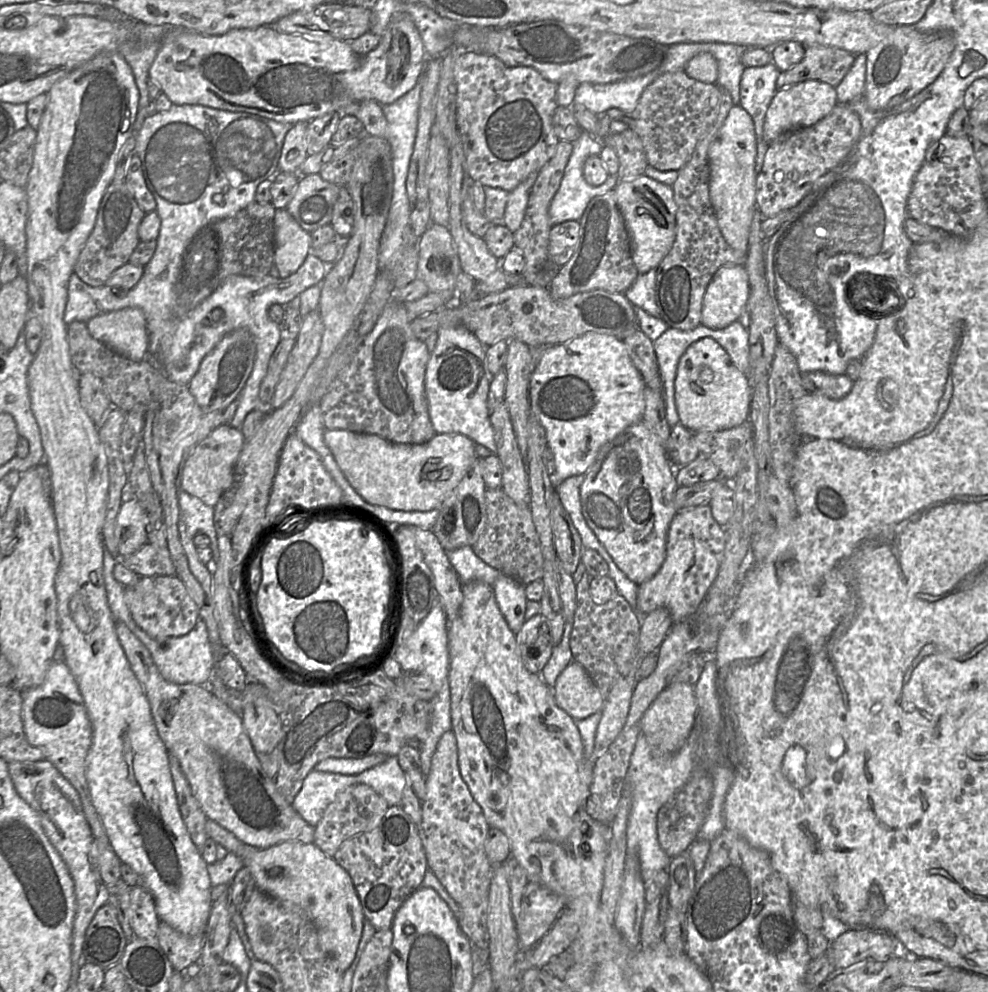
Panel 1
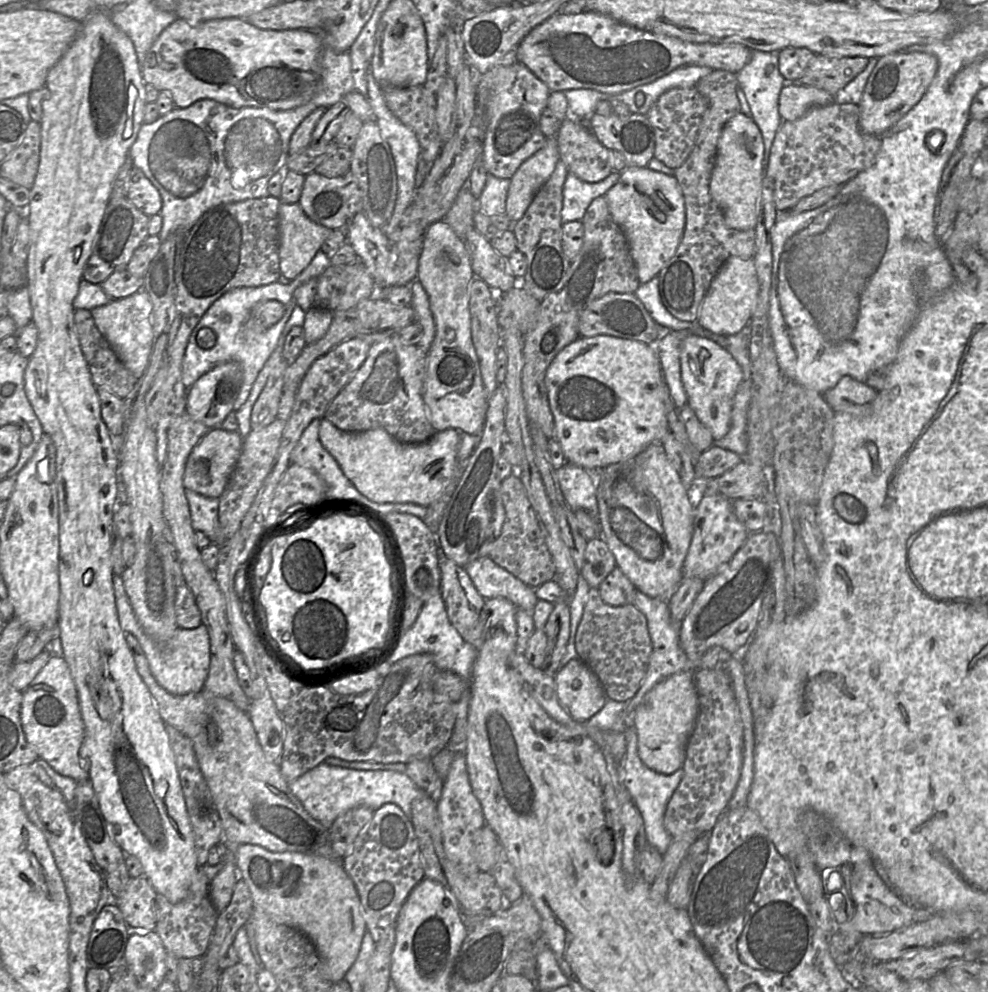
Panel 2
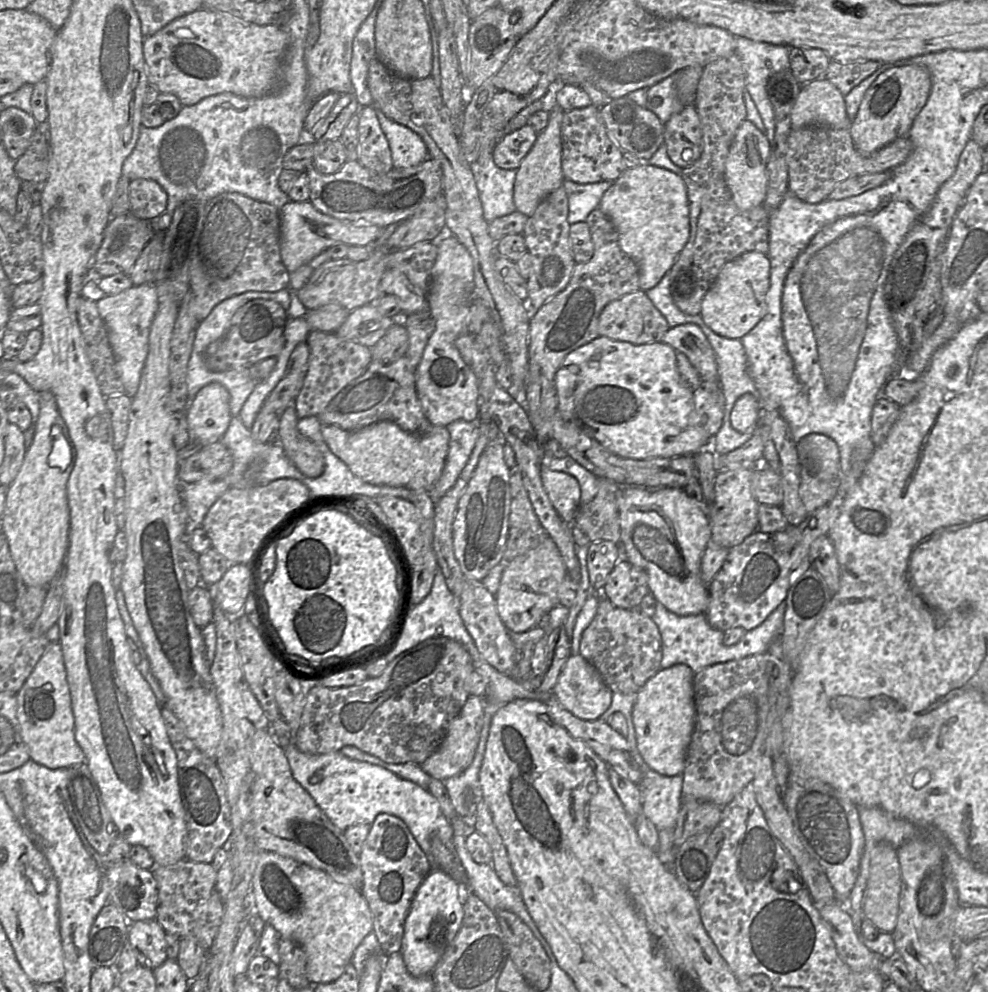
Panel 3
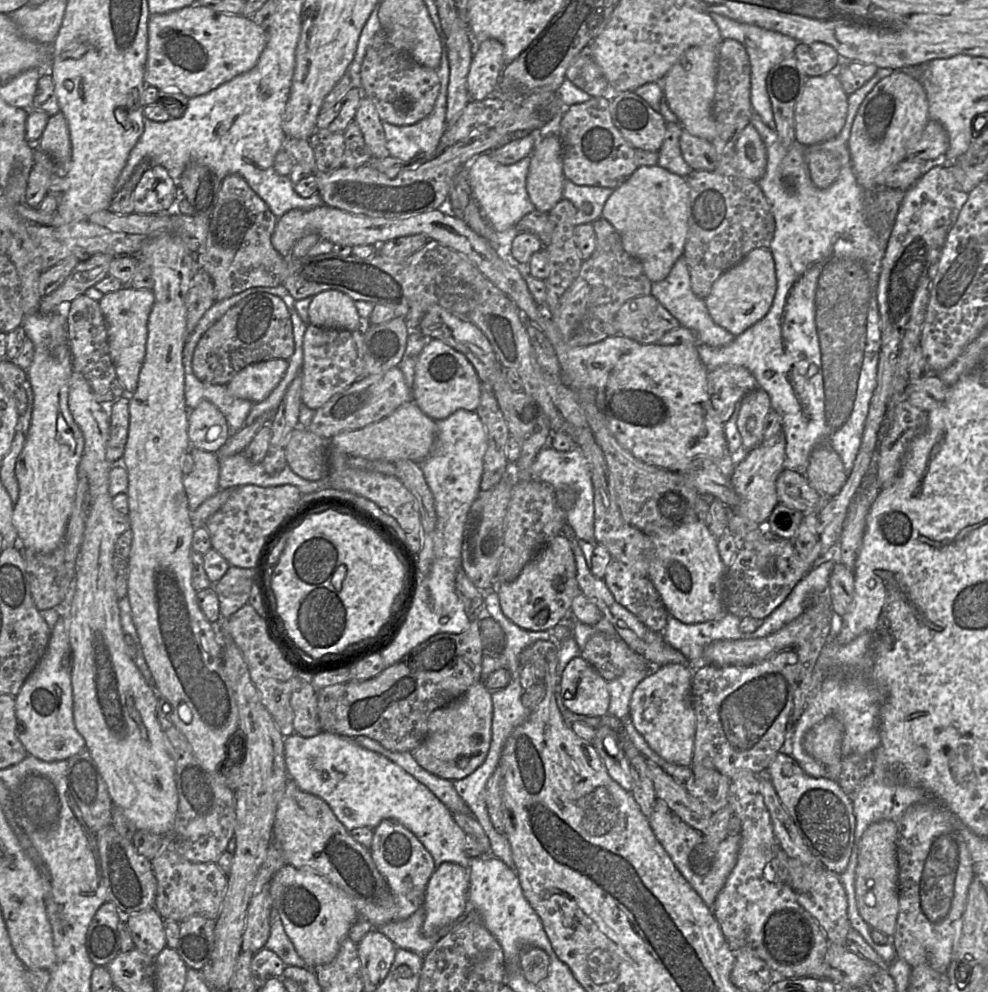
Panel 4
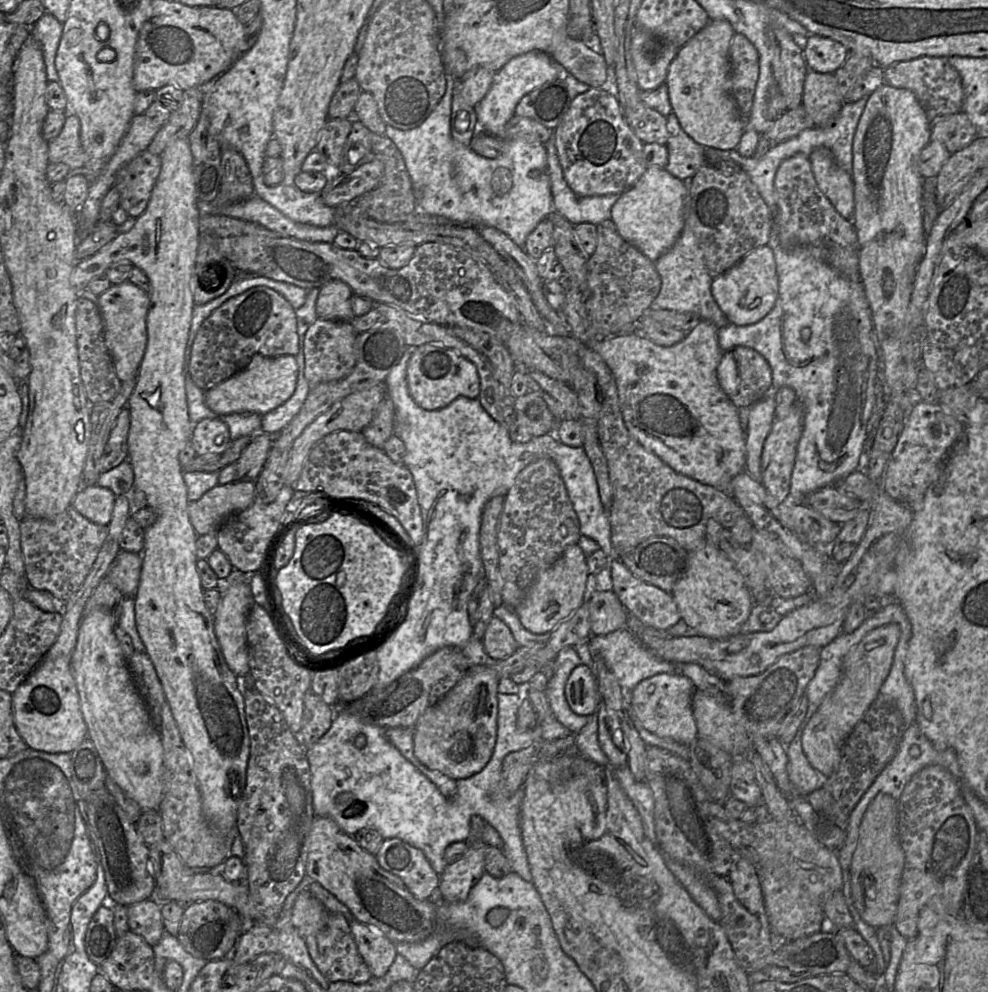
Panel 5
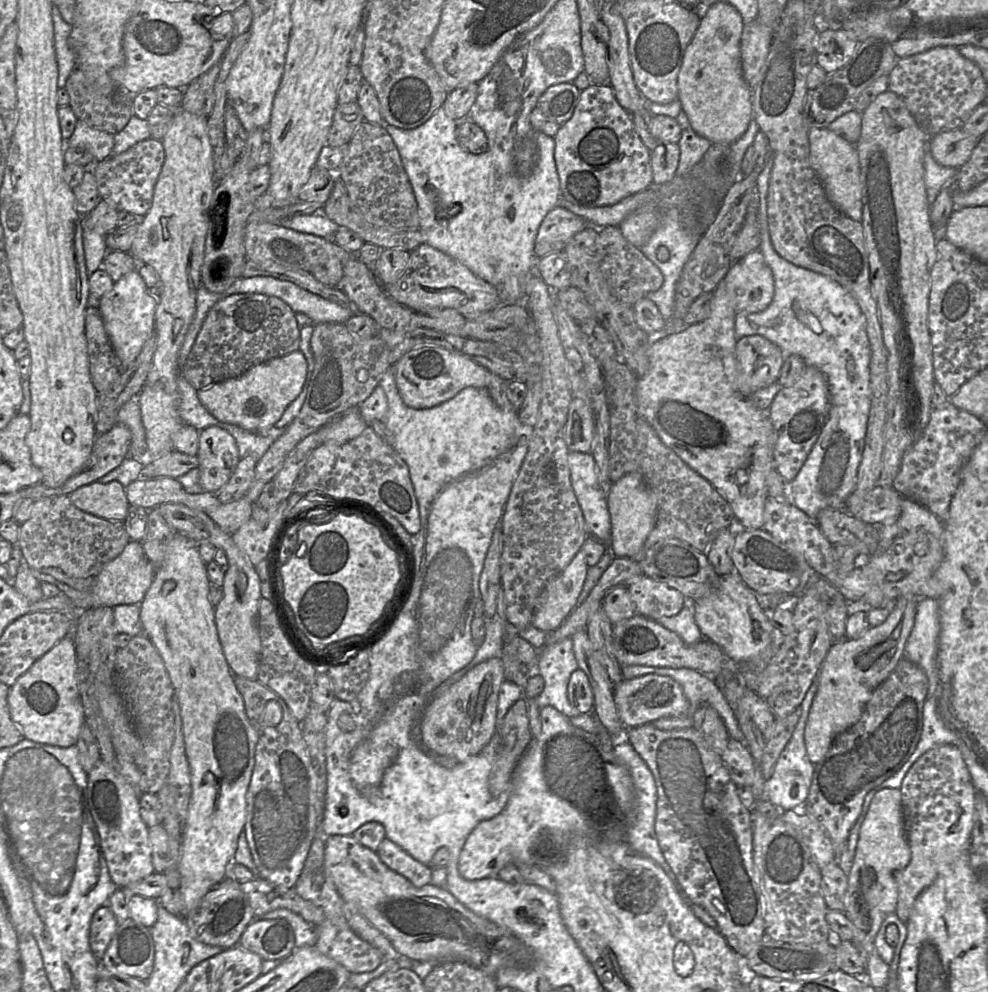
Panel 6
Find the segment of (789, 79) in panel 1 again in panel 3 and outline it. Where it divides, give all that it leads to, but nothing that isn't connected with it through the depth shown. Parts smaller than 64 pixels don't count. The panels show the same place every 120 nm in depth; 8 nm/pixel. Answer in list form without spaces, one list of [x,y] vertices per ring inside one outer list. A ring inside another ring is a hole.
[[[831,60],[824,78],[831,82],[845,96],[880,66],[878,61],[857,61],[840,63]]]

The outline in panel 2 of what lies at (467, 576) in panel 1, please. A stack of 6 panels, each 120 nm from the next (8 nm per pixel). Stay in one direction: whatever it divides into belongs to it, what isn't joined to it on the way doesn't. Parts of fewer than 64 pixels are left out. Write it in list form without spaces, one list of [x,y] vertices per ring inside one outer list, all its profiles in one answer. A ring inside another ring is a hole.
[[[479,557],[467,564],[464,569],[483,598],[507,598],[517,608],[533,615],[535,604],[539,600],[535,595],[535,588],[523,583],[490,557]]]

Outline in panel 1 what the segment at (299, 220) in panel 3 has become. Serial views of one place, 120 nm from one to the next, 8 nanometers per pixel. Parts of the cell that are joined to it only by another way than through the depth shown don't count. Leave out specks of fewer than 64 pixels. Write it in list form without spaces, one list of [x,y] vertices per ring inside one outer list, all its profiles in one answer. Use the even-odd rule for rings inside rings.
[[[279,208],[274,217],[274,265],[280,277],[286,278],[295,273],[312,252],[311,235],[305,231],[294,217]]]

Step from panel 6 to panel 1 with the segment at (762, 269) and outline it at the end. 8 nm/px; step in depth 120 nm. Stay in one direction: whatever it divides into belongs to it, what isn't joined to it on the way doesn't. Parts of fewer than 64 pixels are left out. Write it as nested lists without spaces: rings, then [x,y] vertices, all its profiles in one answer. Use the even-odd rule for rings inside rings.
[[[729,264],[720,267],[710,280],[701,311],[701,323],[711,329],[722,329],[738,321],[741,313],[746,311],[749,297],[749,280],[743,265]]]

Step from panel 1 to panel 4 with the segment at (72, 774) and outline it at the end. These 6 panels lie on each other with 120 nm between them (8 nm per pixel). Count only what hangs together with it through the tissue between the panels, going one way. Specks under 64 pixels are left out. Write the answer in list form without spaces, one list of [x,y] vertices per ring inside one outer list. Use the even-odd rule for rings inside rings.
[[[60,616],[52,629],[46,651],[15,697],[16,735],[28,755],[45,762],[67,760],[81,752],[85,740],[77,731],[73,717],[71,674],[67,670],[69,618]]]

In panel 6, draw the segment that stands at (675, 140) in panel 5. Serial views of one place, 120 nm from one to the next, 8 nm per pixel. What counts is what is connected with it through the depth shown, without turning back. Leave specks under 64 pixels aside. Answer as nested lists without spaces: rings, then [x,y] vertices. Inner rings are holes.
[[[682,111],[675,117],[681,128],[681,138],[678,141],[680,158],[675,178],[687,175],[693,167],[698,164],[709,147],[711,142],[698,135],[691,127],[687,115]]]

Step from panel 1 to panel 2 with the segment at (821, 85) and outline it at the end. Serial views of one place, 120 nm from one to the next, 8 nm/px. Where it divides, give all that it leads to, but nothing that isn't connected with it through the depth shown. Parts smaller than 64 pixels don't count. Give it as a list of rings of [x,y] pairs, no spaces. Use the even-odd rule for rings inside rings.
[[[789,83],[780,93],[779,113],[783,121],[794,121],[814,107],[835,103],[835,95],[802,83]]]

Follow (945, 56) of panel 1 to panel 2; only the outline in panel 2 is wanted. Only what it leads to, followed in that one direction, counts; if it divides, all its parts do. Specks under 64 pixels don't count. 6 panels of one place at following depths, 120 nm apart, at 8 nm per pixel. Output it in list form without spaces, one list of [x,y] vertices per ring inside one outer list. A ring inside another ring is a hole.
[[[895,52],[880,57],[859,104],[861,130],[881,136],[894,127],[922,99],[937,74],[938,66],[937,57],[924,52]]]

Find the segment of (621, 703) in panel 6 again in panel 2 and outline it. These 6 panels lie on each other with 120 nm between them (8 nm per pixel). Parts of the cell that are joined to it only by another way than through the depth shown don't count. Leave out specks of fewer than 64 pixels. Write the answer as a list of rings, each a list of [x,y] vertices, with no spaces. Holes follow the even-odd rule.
[[[680,671],[657,683],[636,707],[633,726],[638,739],[638,755],[651,770],[672,774],[682,768],[686,746],[698,715],[698,697],[693,672]]]

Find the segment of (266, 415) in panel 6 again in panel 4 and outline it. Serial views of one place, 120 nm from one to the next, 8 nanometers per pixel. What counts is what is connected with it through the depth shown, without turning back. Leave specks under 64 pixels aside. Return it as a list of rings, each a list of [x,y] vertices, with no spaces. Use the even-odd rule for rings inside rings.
[[[284,359],[253,363],[242,369],[227,384],[231,396],[252,403],[265,400],[279,384],[288,368]]]

